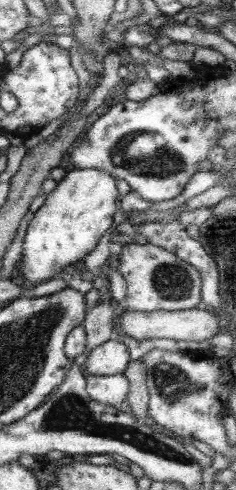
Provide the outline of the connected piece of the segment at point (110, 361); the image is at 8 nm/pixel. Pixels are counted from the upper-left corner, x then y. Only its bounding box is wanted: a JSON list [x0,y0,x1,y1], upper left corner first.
[85,339,130,376]

